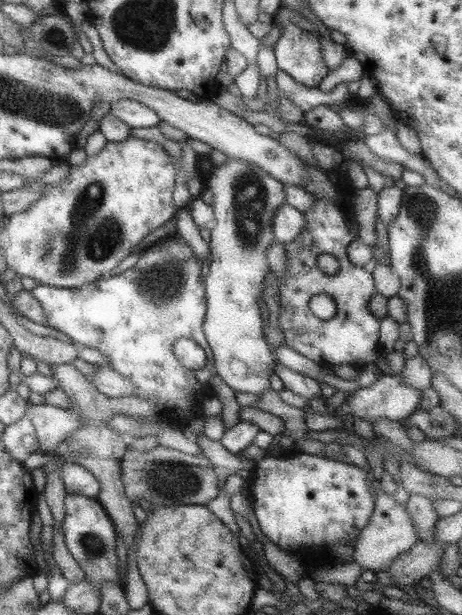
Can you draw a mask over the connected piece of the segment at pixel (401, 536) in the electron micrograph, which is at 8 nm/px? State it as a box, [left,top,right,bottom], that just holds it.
[353,482,418,572]

